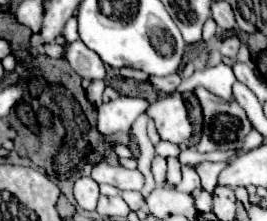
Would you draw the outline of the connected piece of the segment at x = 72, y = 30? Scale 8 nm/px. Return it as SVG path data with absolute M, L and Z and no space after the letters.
M72 16L66 23L63 31L62 31L63 37L65 37L65 40L67 41L67 44L70 44L74 41L76 41L78 36L78 25L77 25L77 18L76 16Z

